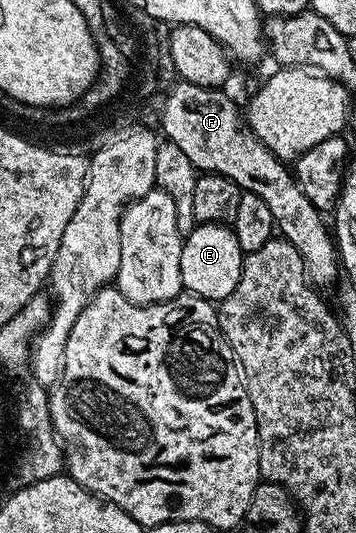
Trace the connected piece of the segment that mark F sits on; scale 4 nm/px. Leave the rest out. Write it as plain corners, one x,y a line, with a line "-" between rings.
178,80
176,84
165,94
160,102
161,108
161,129
164,140
175,143
175,147
179,147
183,151
183,155
187,155
187,159
191,159
191,163
201,173
218,173
227,179
231,179
247,193
259,195
259,199
263,199
263,203
267,203
267,208
271,211
275,222
275,229
284,240
291,243
291,247
295,247
295,251
299,251
299,255
303,255
303,265
305,274
309,276
310,282
314,286
333,285
337,281
337,273
339,277
339,254
335,244
334,236
325,227
322,210
316,209
311,203
311,199
307,199
307,195
303,195
303,191
297,186
297,178
291,172
290,166
286,162
280,161
258,139
253,132
250,131
248,124
243,120
243,113
237,110
237,105
231,98
225,94
224,88
218,87
199,87
195,83
187,83

